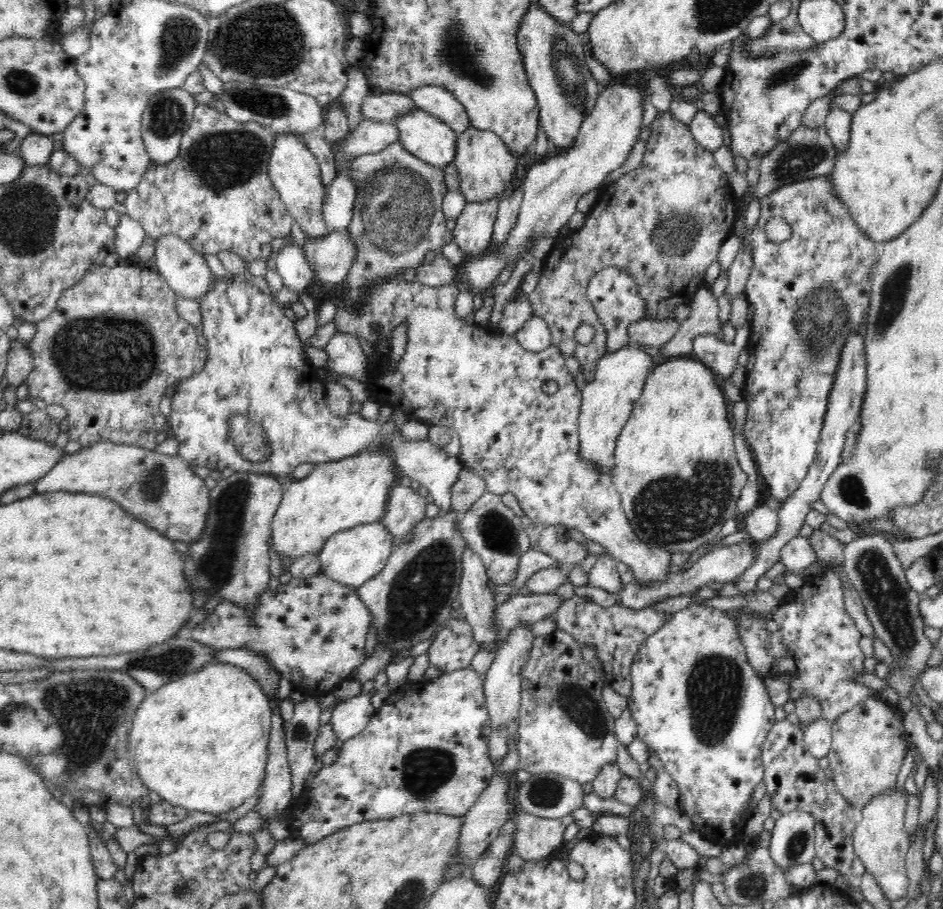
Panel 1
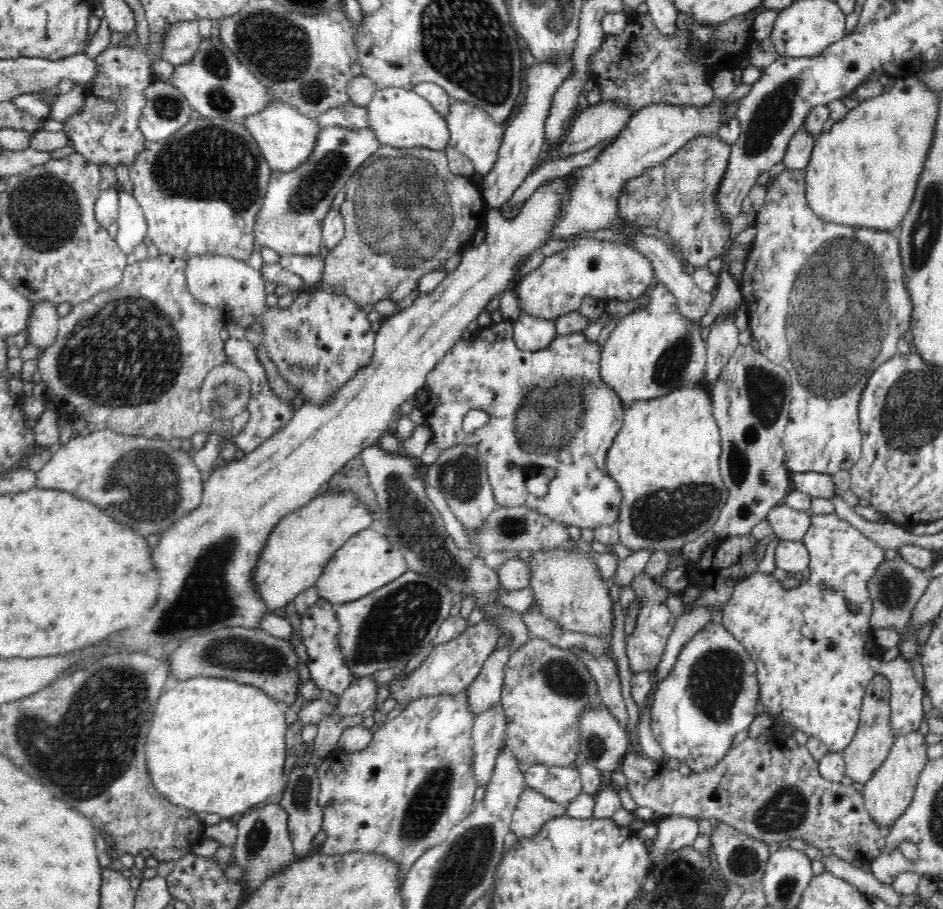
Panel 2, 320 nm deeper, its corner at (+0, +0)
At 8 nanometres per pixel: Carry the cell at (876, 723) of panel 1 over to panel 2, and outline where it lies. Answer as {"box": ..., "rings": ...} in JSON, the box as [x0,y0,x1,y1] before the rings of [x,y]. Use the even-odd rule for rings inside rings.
{"box":[842,676,896,784],"rings":[[[876,676],[867,686],[858,718],[858,730],[854,732],[852,742],[842,750],[845,760],[845,775],[854,782],[865,784],[874,775],[874,771],[886,760],[896,736],[890,726],[891,686],[886,677]]]}

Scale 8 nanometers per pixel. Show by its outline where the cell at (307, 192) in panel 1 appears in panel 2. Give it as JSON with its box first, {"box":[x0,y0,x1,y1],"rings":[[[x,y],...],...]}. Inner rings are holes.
{"box":[241,100,321,173],"rings":[[[275,100],[266,111],[250,115],[241,120],[274,173],[290,173],[300,168],[312,156],[321,127],[317,119],[301,115],[292,105]]]}

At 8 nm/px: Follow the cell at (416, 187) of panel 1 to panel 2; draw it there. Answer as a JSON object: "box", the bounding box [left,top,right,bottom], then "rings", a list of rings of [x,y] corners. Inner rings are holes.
{"box":[322,145,489,309],"rings":[[[381,145],[347,180],[344,190],[345,201],[340,211],[344,216],[345,234],[334,248],[329,249],[322,282],[326,288],[340,286],[345,296],[368,309],[384,299],[395,303],[406,298],[425,274],[444,270],[445,262],[463,250],[489,211],[480,195],[478,182],[472,177],[453,174],[444,151]]]}

